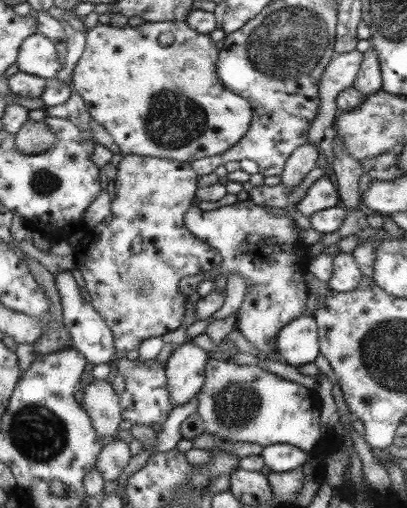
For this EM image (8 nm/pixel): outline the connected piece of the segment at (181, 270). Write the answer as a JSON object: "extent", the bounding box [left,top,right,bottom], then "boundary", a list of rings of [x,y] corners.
{"extent":[74,154,222,364],"boundary":[[[124,154],[115,168],[116,178],[111,187],[111,190],[115,190],[115,195],[110,199],[109,216],[90,229],[89,238],[79,242],[74,267],[83,277],[85,291],[95,313],[112,332],[114,359],[108,361],[109,364],[124,358],[128,351],[136,350],[144,339],[162,336],[180,328],[186,297],[179,292],[178,281],[182,277],[216,269],[222,261],[216,250],[202,244],[184,227],[184,214],[194,205],[198,179],[189,163]]]}

